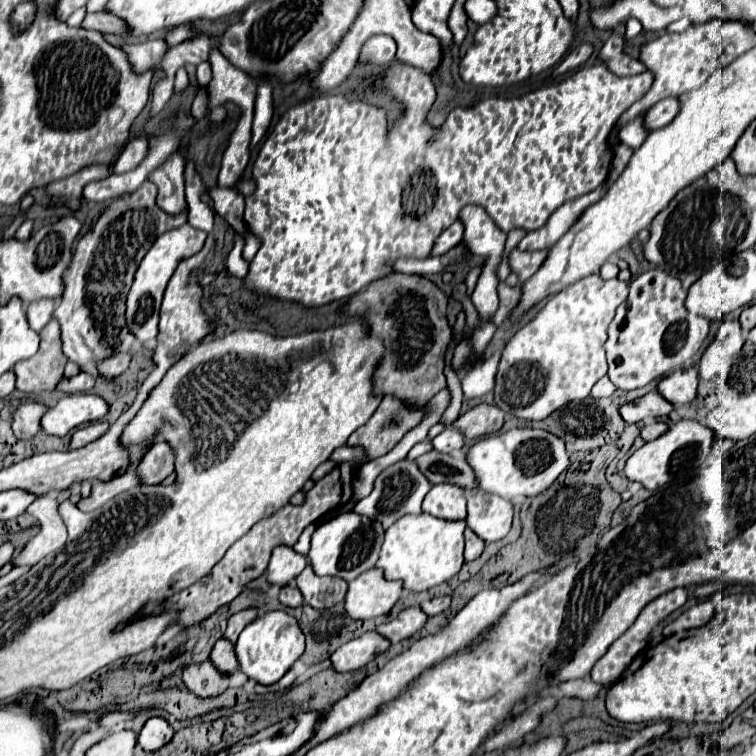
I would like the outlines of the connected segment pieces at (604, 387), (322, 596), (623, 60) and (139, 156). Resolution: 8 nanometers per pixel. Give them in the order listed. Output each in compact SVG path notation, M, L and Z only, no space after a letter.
M603 376L603 378L593 386L591 396L593 396L593 398L605 398L605 396L611 396L613 392L615 392L615 384L609 382L607 376Z
M305 566L299 578L295 578L295 584L301 590L305 602L313 608L329 608L337 602L343 602L347 594L347 582L341 578L317 576L311 566Z
M620 24L613 30L611 38L599 50L599 60L613 72L613 74L639 74L645 70L645 64L627 56L623 52L625 42L625 24Z
M135 138L135 140L131 140L123 148L123 152L119 156L119 170L117 172L121 174L121 172L135 170L145 160L147 152L149 152L149 138Z

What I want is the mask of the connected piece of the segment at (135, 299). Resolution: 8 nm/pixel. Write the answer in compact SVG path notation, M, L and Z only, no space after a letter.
M183 224L181 228L175 228L175 230L169 230L165 234L161 234L151 250L145 254L145 258L141 260L137 272L135 272L135 280L133 280L133 286L129 290L129 296L127 296L127 324L131 328L131 332L137 336L139 342L149 342L149 340L155 340L157 336L157 322L159 322L159 308L161 308L161 300L163 300L163 290L167 288L167 282L171 278L171 274L175 272L175 266L191 256L191 254L197 254L203 244L205 244L205 238L207 234L203 230L197 230L189 224Z

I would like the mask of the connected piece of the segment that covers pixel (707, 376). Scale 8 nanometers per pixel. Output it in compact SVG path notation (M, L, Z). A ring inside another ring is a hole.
M725 320L717 330L715 340L707 346L707 350L701 356L699 376L703 380L711 380L711 378L719 376L725 368L731 368L733 358L739 354L743 342L745 340L741 336L739 322L737 320Z

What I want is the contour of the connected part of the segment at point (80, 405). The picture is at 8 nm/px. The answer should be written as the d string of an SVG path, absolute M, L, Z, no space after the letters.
M69 394L63 396L43 416L41 426L47 434L65 436L79 424L101 420L109 412L109 402L95 394Z

